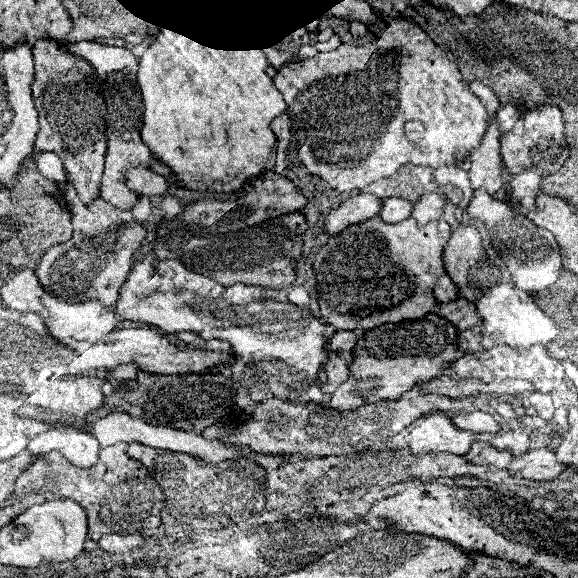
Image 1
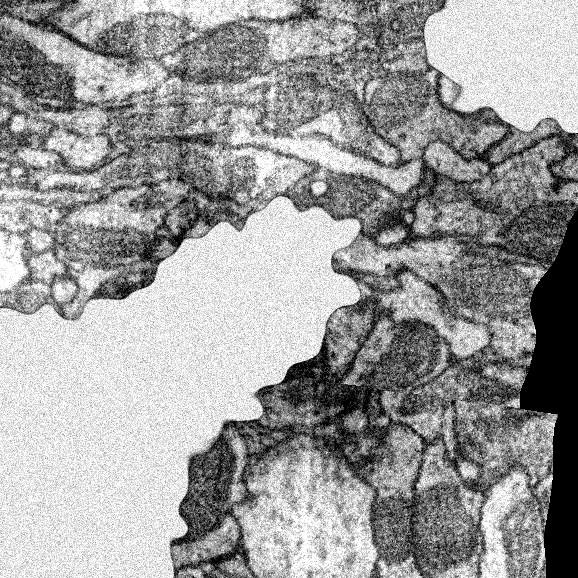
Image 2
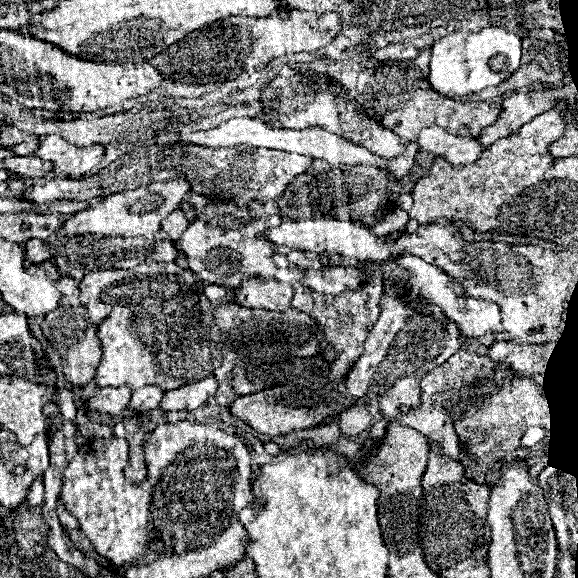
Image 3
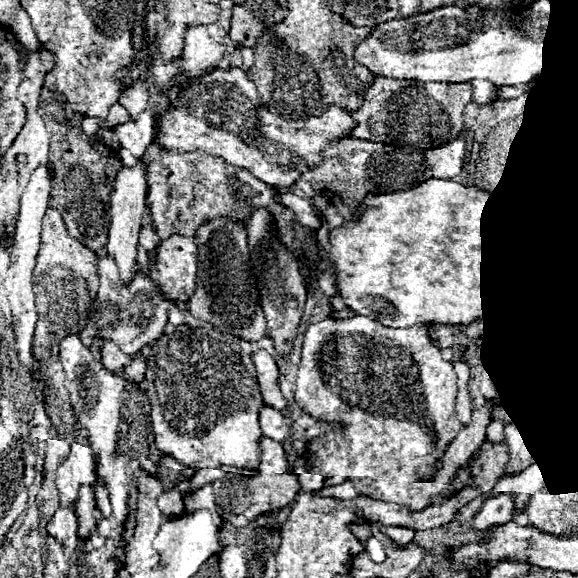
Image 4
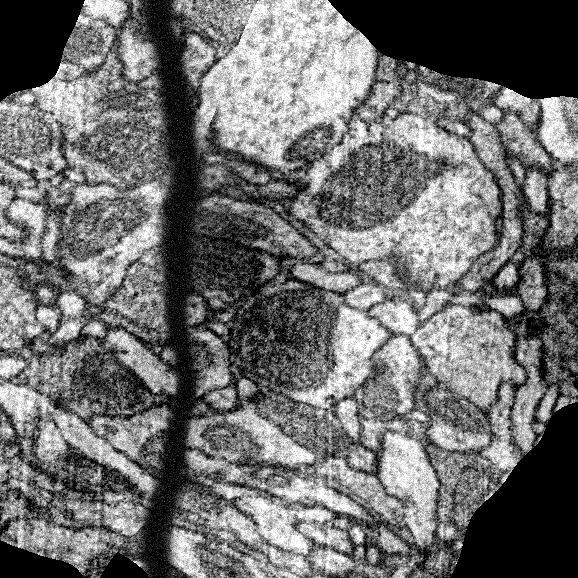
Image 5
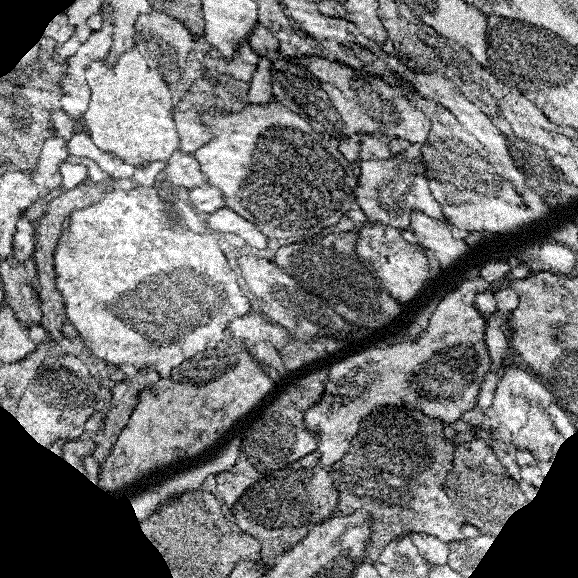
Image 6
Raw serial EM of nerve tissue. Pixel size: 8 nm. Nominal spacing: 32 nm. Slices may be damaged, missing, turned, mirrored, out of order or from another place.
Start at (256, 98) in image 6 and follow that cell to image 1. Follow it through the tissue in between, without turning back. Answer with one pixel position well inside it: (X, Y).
(444, 291)

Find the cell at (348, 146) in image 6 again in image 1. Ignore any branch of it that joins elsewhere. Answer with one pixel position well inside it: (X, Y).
(344, 340)

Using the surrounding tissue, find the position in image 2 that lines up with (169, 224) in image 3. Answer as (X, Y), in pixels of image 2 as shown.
(168, 223)

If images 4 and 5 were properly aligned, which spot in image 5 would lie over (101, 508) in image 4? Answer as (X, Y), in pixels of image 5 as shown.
(327, 519)

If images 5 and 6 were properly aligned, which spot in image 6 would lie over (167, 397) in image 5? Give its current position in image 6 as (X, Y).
(454, 232)

